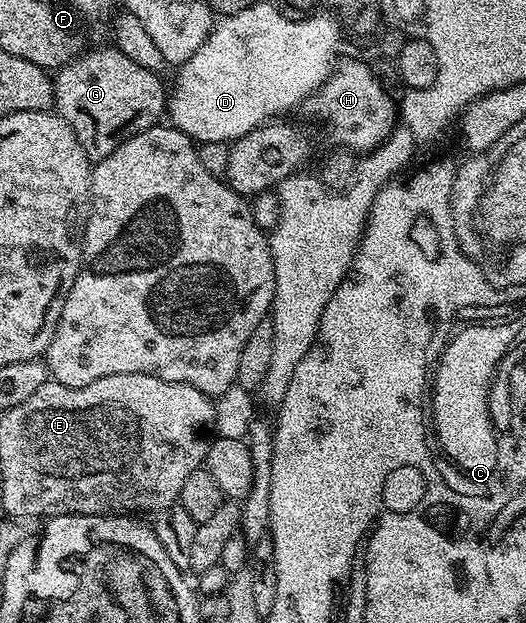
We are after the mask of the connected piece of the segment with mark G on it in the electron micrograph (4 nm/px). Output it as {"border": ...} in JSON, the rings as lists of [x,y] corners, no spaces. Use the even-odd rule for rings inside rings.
{"border":[[[116,47],[94,48],[73,57],[53,74],[52,80],[58,116],[70,124],[86,156],[97,163],[112,155],[132,135],[163,120],[168,109],[168,89],[162,86],[159,74],[140,67],[140,63],[132,63]]]}

